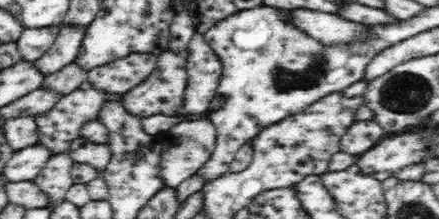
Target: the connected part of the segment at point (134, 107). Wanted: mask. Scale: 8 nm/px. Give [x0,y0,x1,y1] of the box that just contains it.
[122,49,189,118]

